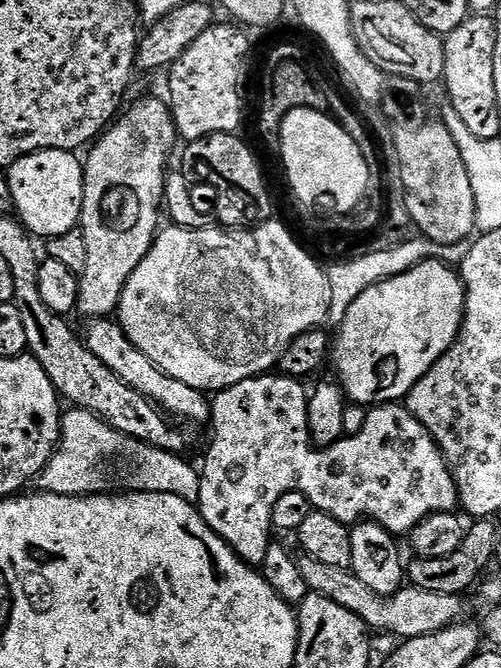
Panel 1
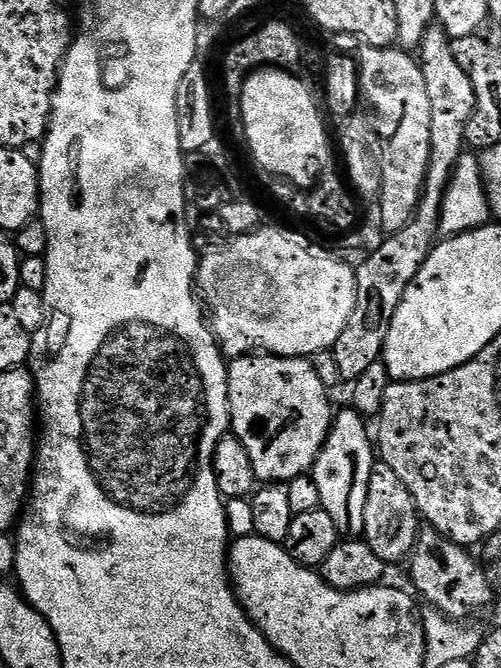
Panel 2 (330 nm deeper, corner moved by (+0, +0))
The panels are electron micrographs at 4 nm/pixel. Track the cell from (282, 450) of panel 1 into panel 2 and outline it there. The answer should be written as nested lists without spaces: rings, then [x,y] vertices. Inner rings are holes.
[[[249,354],[228,364],[228,415],[231,435],[237,436],[254,462],[254,474],[260,482],[287,482],[311,473],[318,454],[328,440],[334,407],[328,401],[329,389],[314,374],[311,359],[295,356]]]

